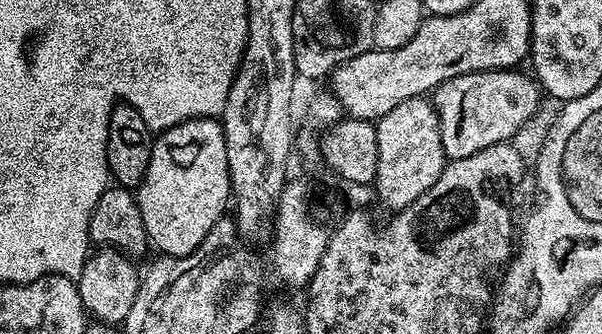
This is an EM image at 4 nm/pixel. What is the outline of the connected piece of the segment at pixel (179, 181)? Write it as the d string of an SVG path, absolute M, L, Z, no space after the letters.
M196 117L156 134L151 163L135 190L152 248L166 257L186 257L199 248L231 201L225 130L220 120Z

